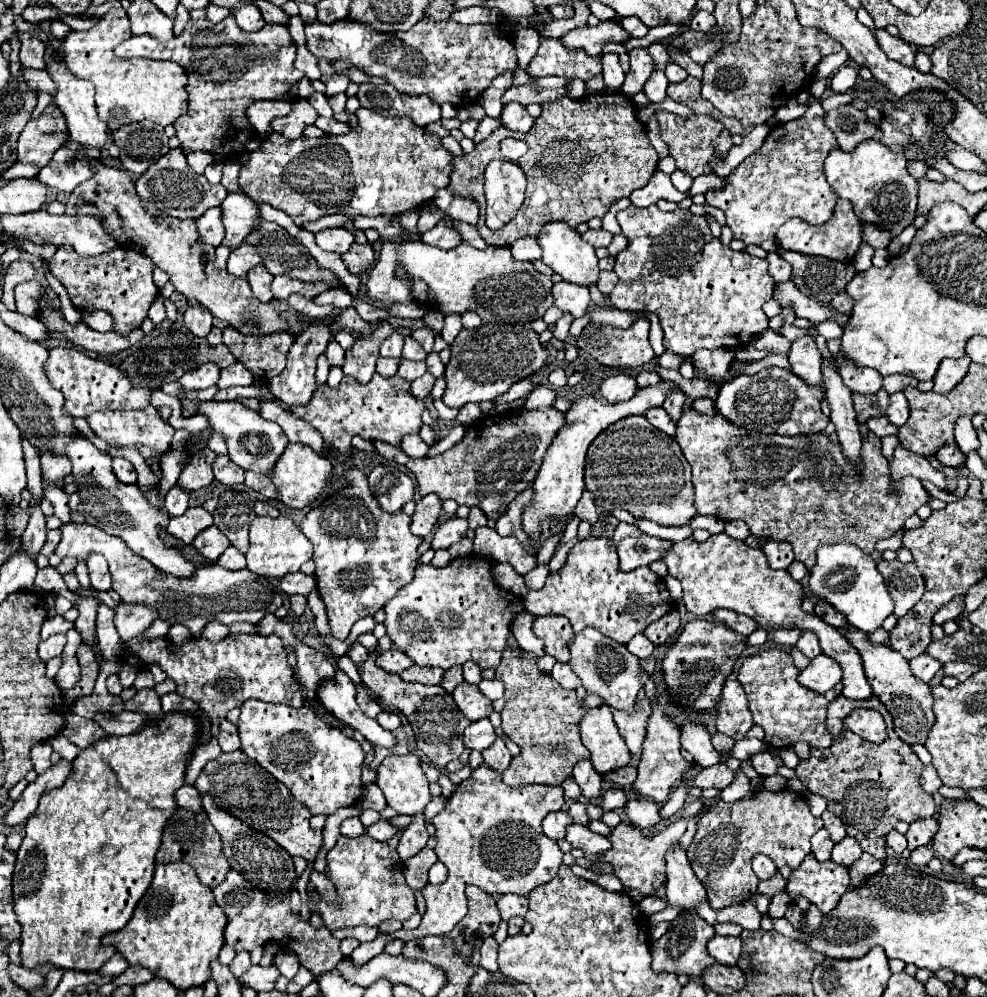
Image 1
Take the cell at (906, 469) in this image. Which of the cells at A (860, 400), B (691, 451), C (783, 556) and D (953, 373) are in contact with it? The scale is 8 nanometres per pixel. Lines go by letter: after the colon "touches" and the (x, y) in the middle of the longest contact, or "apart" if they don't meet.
A: apart
B: touches (900, 479)
C: apart
D: apart

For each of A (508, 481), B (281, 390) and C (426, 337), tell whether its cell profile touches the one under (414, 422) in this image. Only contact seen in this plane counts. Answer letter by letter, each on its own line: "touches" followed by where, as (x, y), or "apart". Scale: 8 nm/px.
A: touches (386, 443)
B: touches (307, 402)
C: apart

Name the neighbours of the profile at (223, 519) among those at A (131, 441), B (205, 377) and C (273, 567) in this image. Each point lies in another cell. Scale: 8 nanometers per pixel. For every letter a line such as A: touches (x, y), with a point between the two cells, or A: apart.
A: apart
B: apart
C: touches (248, 535)

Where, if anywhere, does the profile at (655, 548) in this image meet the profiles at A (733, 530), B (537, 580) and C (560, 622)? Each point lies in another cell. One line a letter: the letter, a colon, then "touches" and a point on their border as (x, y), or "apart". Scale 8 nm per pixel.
A: apart
B: apart
C: apart

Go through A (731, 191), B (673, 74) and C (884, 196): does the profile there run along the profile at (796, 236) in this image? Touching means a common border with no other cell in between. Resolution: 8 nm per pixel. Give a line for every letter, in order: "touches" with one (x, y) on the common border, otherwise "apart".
A: touches (807, 222)
B: apart
C: touches (852, 208)

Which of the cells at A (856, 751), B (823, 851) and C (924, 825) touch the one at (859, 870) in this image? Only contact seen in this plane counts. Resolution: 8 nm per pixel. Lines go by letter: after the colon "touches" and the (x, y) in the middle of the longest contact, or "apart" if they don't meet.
A: touches (873, 857)
B: apart
C: apart

